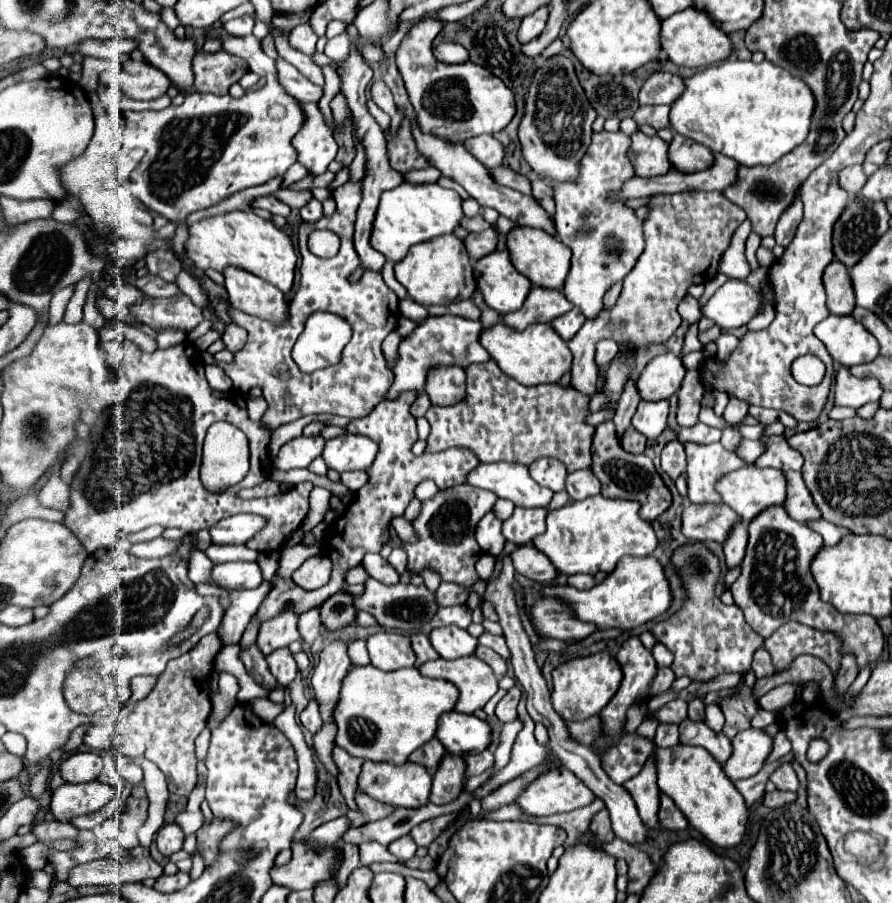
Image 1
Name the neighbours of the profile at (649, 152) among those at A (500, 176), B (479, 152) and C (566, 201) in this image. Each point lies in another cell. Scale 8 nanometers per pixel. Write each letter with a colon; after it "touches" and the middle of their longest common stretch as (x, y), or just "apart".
A: apart
B: apart
C: touches (630, 156)

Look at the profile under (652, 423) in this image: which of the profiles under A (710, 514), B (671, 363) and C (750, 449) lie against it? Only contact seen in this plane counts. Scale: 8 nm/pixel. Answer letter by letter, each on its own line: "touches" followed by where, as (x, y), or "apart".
A: apart
B: touches (654, 400)
C: apart

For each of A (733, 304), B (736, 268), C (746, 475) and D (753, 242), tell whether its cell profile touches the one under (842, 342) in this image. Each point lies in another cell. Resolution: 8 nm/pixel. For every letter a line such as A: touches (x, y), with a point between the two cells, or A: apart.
A: apart
B: apart
C: apart
D: apart

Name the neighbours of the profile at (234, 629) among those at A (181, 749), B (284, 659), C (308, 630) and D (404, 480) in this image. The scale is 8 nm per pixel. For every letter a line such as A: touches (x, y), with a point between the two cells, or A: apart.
A: touches (221, 637)
B: apart
C: apart
D: touches (265, 597)

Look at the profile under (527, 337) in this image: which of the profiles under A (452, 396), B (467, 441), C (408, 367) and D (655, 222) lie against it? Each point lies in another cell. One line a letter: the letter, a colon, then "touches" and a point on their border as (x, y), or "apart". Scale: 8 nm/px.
A: apart
B: touches (516, 380)
C: touches (481, 345)
D: touches (571, 354)

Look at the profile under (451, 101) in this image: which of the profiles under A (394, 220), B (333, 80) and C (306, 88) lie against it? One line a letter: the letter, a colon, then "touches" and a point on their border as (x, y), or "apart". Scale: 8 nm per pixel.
A: apart
B: apart
C: apart

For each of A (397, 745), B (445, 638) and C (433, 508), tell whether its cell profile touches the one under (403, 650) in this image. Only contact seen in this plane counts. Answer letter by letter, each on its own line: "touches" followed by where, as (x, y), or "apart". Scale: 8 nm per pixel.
A: touches (392, 670)
B: apart
C: apart

